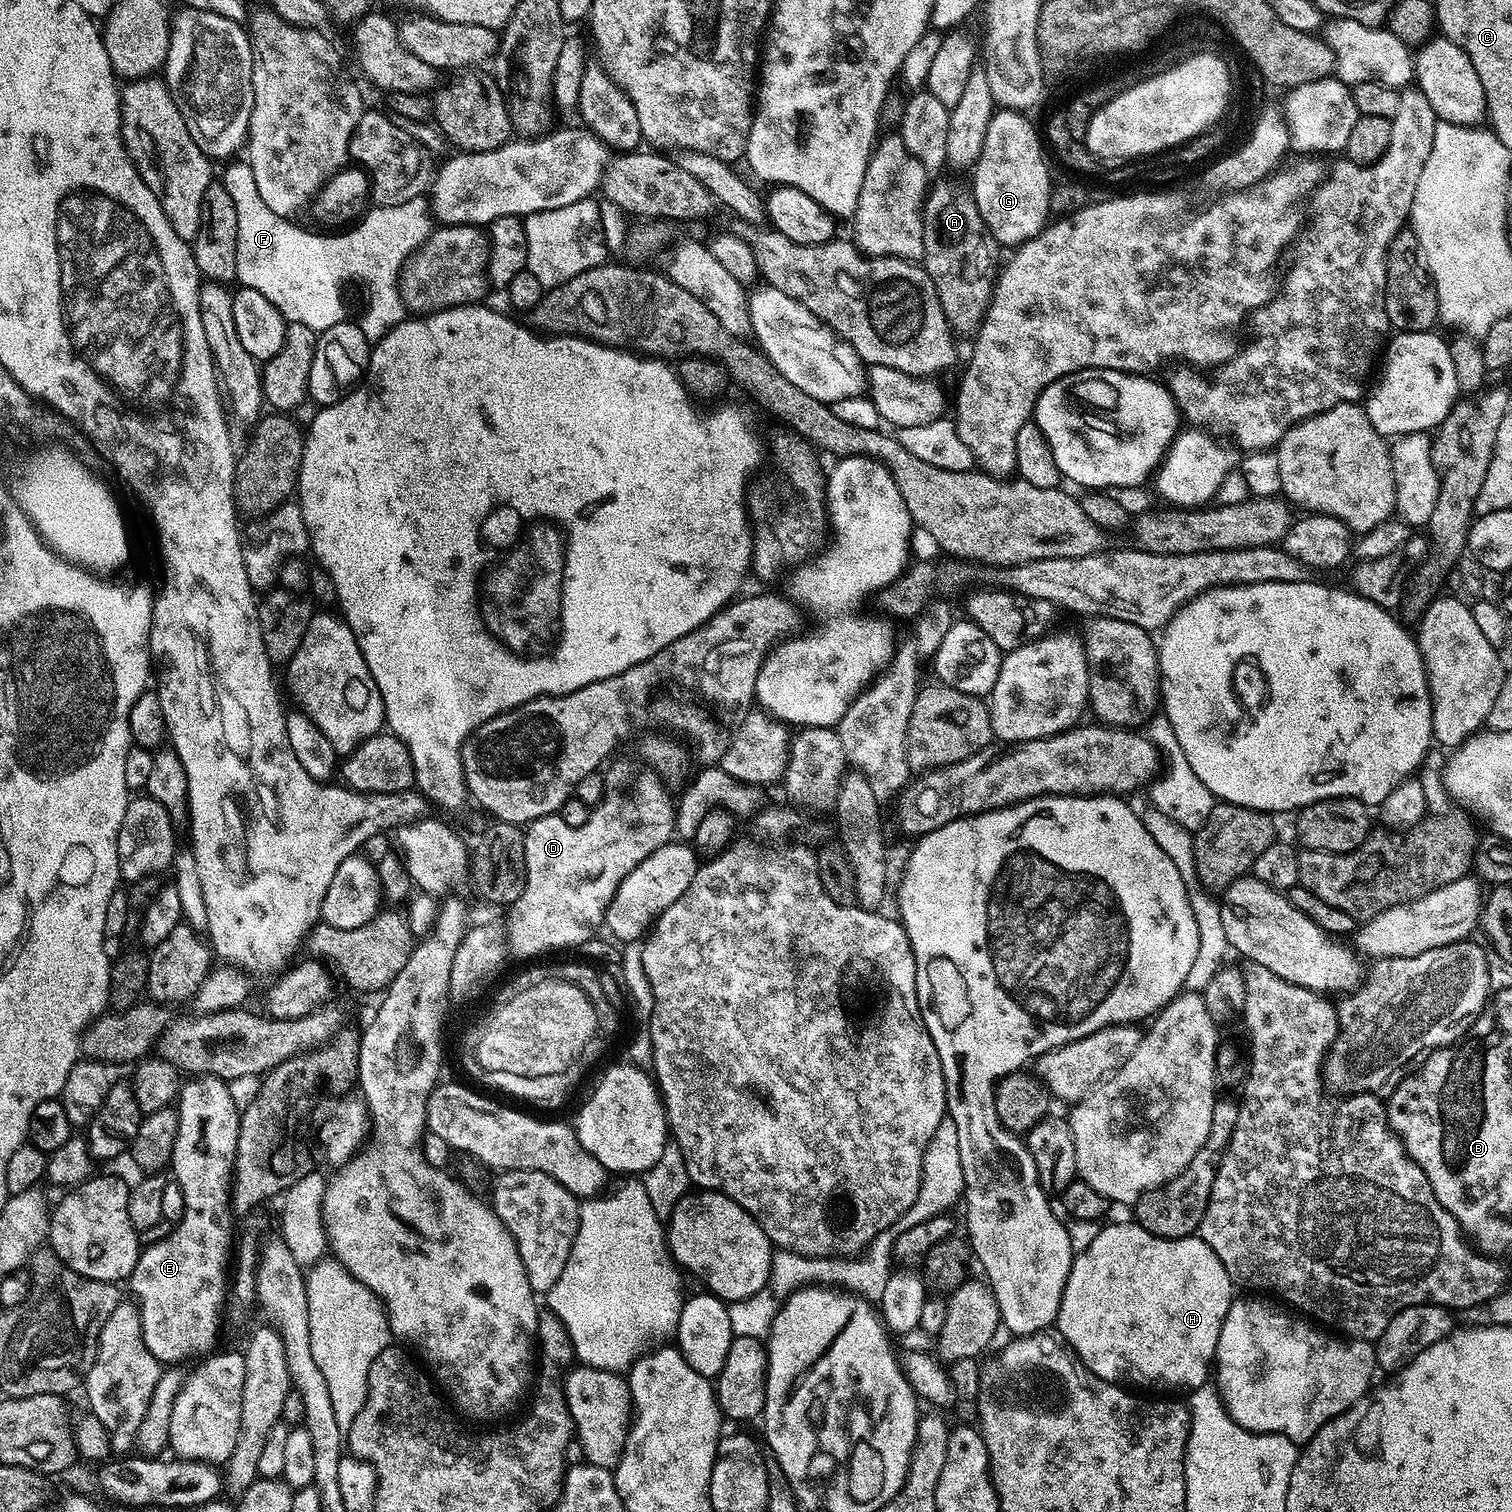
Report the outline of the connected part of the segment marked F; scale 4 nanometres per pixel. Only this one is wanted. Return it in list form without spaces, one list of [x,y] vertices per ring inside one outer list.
[[[252,182],[245,188],[228,188],[230,198],[234,198],[234,210],[238,210],[238,250],[236,251],[236,280],[243,287],[252,287],[278,308],[289,325],[303,320],[336,320],[342,318],[346,309],[344,296],[340,293],[343,280],[364,280],[364,288],[368,291],[370,301],[363,309],[368,320],[385,320],[388,329],[395,323],[392,316],[372,316],[372,312],[406,312],[400,297],[400,274],[404,270],[404,262],[423,244],[434,231],[434,220],[430,208],[423,199],[407,201],[392,208],[373,207],[368,217],[355,225],[352,236],[304,236],[304,232],[296,232],[296,228],[288,228],[288,224],[280,224],[276,214],[262,200],[258,186]]]

